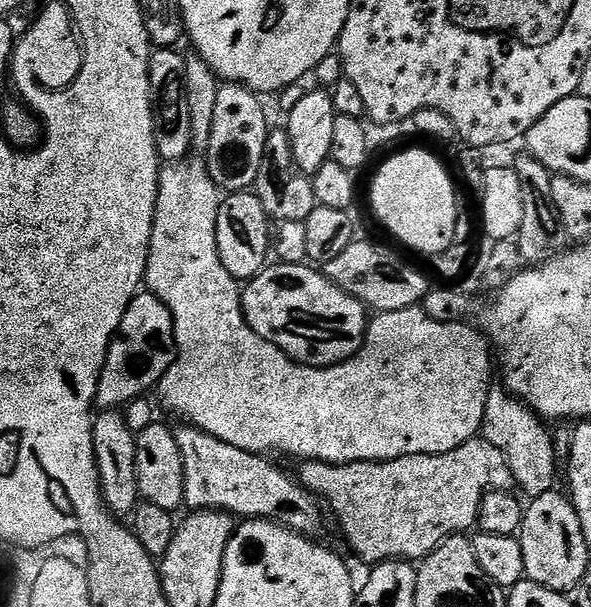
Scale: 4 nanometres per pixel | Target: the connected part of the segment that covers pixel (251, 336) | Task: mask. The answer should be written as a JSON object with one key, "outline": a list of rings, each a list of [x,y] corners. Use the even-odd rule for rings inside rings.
{"outline":[[[186,158],[186,159],[184,159],[184,160],[182,160],[182,161],[180,161],[180,162],[169,162],[169,163],[166,163],[166,164],[165,164],[165,165],[164,165],[164,167],[162,167],[162,170],[161,170],[161,177],[160,177],[160,178],[159,178],[159,190],[158,190],[158,191],[157,191],[157,205],[156,205],[156,206],[155,206],[155,226],[154,226],[154,227],[153,227],[153,229],[152,229],[152,230],[151,230],[151,246],[150,246],[150,247],[149,247],[149,257],[148,257],[148,258],[147,258],[147,270],[146,270],[146,271],[145,271],[145,283],[144,283],[144,287],[145,287],[145,288],[146,288],[146,289],[148,289],[148,291],[150,291],[150,292],[152,292],[152,293],[153,293],[153,295],[154,295],[154,296],[157,296],[157,297],[158,297],[158,298],[160,298],[160,299],[161,299],[161,301],[162,301],[162,302],[164,302],[164,304],[165,304],[165,305],[166,305],[166,306],[167,306],[167,310],[171,310],[171,314],[172,314],[172,315],[173,315],[173,321],[174,321],[174,322],[175,322],[175,342],[176,342],[176,343],[177,343],[177,357],[176,357],[176,358],[175,358],[175,362],[174,362],[174,363],[173,363],[173,364],[172,364],[172,365],[171,365],[171,367],[170,367],[170,368],[169,368],[169,369],[168,369],[168,370],[167,370],[167,374],[166,374],[166,375],[165,375],[165,376],[164,376],[164,378],[163,378],[163,379],[161,379],[161,381],[160,381],[160,382],[159,382],[159,383],[158,383],[158,384],[157,384],[157,386],[156,386],[156,389],[155,389],[155,396],[156,396],[156,399],[157,399],[157,400],[158,400],[158,401],[159,401],[159,404],[160,404],[160,400],[159,400],[159,399],[161,399],[161,404],[162,404],[162,406],[163,406],[163,407],[165,407],[165,408],[166,408],[166,410],[167,410],[167,411],[169,411],[169,412],[174,412],[174,414],[175,414],[175,415],[177,415],[177,416],[178,416],[178,418],[179,418],[179,419],[181,419],[181,422],[185,422],[185,421],[188,421],[188,423],[189,423],[189,424],[190,424],[190,425],[192,425],[192,427],[194,427],[194,428],[198,428],[198,429],[199,429],[199,430],[203,430],[203,431],[204,431],[204,432],[206,432],[206,433],[207,433],[207,434],[211,434],[211,435],[212,435],[212,436],[214,436],[214,437],[215,437],[215,438],[219,438],[219,442],[227,442],[227,446],[235,446],[235,447],[236,447],[236,448],[238,448],[238,449],[239,449],[239,450],[247,450],[247,451],[248,451],[248,452],[255,452],[255,453],[258,453],[258,454],[273,454],[273,453],[269,453],[269,452],[278,452],[278,454],[279,454],[279,455],[281,455],[281,456],[294,456],[294,458],[295,458],[295,459],[297,459],[297,462],[304,462],[304,461],[306,461],[306,460],[318,460],[318,461],[319,461],[319,462],[327,462],[327,463],[328,463],[328,464],[354,464],[354,463],[355,463],[355,462],[383,462],[383,461],[384,461],[384,460],[394,460],[394,459],[395,459],[395,458],[403,458],[403,457],[404,457],[404,456],[414,456],[414,455],[415,455],[415,454],[447,454],[447,453],[448,453],[448,452],[450,452],[450,451],[451,451],[451,450],[455,450],[455,449],[456,449],[456,448],[458,448],[458,447],[459,447],[459,446],[463,446],[463,445],[464,445],[464,444],[465,444],[465,443],[466,443],[466,442],[467,442],[467,441],[468,441],[468,440],[471,440],[471,439],[474,439],[474,437],[476,437],[476,436],[477,436],[477,435],[478,435],[478,433],[480,433],[480,432],[481,432],[481,423],[482,423],[482,422],[483,422],[483,420],[484,420],[484,408],[485,408],[485,407],[486,407],[486,406],[487,406],[487,400],[488,400],[488,396],[489,396],[489,394],[490,394],[490,391],[491,391],[491,384],[489,384],[489,352],[490,352],[490,356],[491,356],[491,345],[490,345],[490,343],[489,343],[489,341],[488,341],[488,339],[485,339],[485,338],[483,338],[483,336],[482,336],[482,333],[481,333],[481,332],[480,332],[480,331],[477,331],[477,330],[474,330],[474,332],[472,332],[472,330],[471,330],[471,329],[469,329],[469,328],[468,328],[468,326],[467,326],[467,325],[465,325],[465,324],[460,324],[460,322],[454,322],[454,323],[452,323],[452,324],[444,324],[444,323],[443,323],[443,322],[439,322],[439,321],[438,321],[438,320],[436,320],[436,319],[435,319],[435,318],[431,318],[431,317],[430,317],[430,316],[428,316],[428,315],[427,315],[427,313],[425,313],[425,309],[424,309],[424,307],[421,307],[421,306],[418,306],[418,307],[416,307],[416,308],[408,308],[408,309],[407,309],[407,310],[395,310],[395,311],[394,311],[394,312],[382,312],[382,313],[380,313],[380,314],[377,314],[377,315],[374,315],[374,316],[373,316],[373,317],[372,317],[372,319],[370,319],[370,320],[369,320],[369,321],[368,321],[368,324],[367,324],[367,327],[366,327],[366,329],[365,329],[365,340],[364,340],[364,341],[363,341],[363,342],[362,342],[362,343],[361,343],[361,348],[360,348],[360,350],[359,350],[359,351],[358,351],[358,352],[356,352],[356,353],[355,353],[355,355],[353,355],[353,356],[352,356],[352,357],[351,357],[351,359],[349,359],[349,360],[344,360],[344,361],[343,361],[343,363],[341,363],[341,364],[336,364],[336,365],[335,365],[335,366],[331,366],[331,367],[330,367],[330,368],[312,368],[312,367],[311,367],[311,366],[307,366],[307,365],[306,365],[306,364],[299,364],[299,363],[297,363],[297,361],[295,361],[295,360],[293,360],[293,359],[292,359],[292,358],[290,358],[290,356],[289,356],[289,355],[287,355],[287,353],[285,353],[285,352],[284,352],[284,351],[283,351],[283,349],[281,349],[281,348],[280,348],[280,347],[279,347],[279,346],[275,346],[275,345],[274,345],[274,344],[272,344],[272,343],[271,343],[271,342],[267,342],[267,338],[259,338],[259,334],[255,334],[255,330],[251,330],[251,326],[250,326],[250,325],[249,325],[249,324],[248,324],[248,323],[247,323],[247,322],[246,322],[246,320],[245,320],[245,311],[244,311],[244,310],[243,310],[243,306],[242,306],[242,305],[241,305],[241,294],[242,294],[242,291],[243,291],[243,288],[242,288],[242,285],[241,285],[241,284],[240,284],[240,283],[239,283],[239,282],[238,282],[238,280],[236,280],[236,278],[235,278],[235,277],[234,277],[234,276],[232,276],[232,275],[231,275],[231,274],[227,274],[227,266],[223,266],[223,262],[222,262],[222,261],[221,261],[221,259],[220,259],[220,258],[219,258],[219,242],[218,242],[218,241],[217,241],[217,223],[218,223],[218,222],[219,222],[219,206],[220,206],[220,205],[221,205],[221,201],[222,201],[222,199],[223,199],[223,193],[222,193],[222,191],[221,191],[221,189],[220,189],[220,188],[218,188],[218,186],[217,186],[217,183],[216,183],[216,182],[215,182],[215,181],[213,181],[213,179],[212,179],[212,178],[211,178],[211,174],[210,174],[210,173],[209,173],[209,166],[208,166],[208,163],[206,163],[206,161],[205,161],[205,160],[204,160],[204,159],[201,159],[201,160],[193,160],[193,159],[194,159],[194,158]]]}

